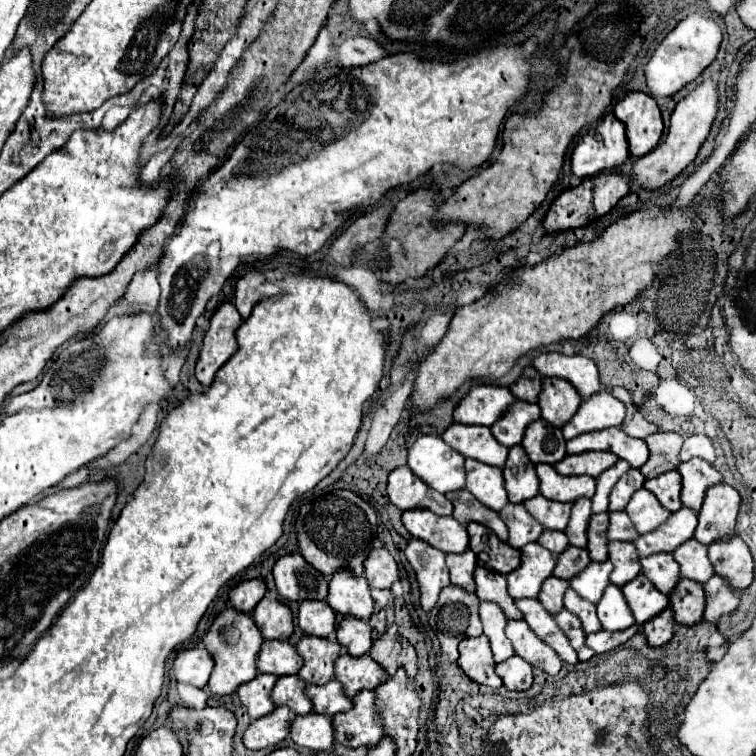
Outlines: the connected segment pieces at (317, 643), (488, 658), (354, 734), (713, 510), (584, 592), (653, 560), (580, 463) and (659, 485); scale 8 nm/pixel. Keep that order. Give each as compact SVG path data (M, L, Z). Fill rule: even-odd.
M303 636L297 642L297 652L303 658L303 668L299 676L309 684L325 684L333 678L333 662L341 654L341 646L337 642L329 642L327 638Z
M485 636L463 638L459 644L459 668L477 684L491 688L501 688L503 682L495 674L493 654L489 650L489 640Z
M361 690L353 696L353 708L333 716L335 742L359 748L359 746L377 746L383 738L381 722L377 722L375 710L375 692Z
M717 484L709 488L703 508L699 512L699 526L695 530L695 538L705 546L717 540L731 538L735 534L739 502L739 492L729 484Z
M609 560L605 562L589 562L585 570L575 574L569 580L569 586L585 600L589 602L599 602L605 586L609 584L609 574L613 570L613 564Z
M651 554L645 558L639 558L641 564L641 574L663 594L671 594L673 586L677 586L677 582L681 580L677 562L673 560L671 554Z
M581 452L565 456L555 464L555 470L563 476L588 475L597 478L603 470L611 468L619 458L613 452Z
M671 470L667 474L653 478L653 480L647 480L643 486L649 492L653 492L657 496L657 500L661 502L661 506L667 508L669 512L677 512L681 508L681 500L679 500L681 474L677 470Z

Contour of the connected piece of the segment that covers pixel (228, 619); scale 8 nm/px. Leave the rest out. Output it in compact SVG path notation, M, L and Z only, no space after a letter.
M225 608L223 612L219 612L219 616L213 620L209 632L203 638L203 644L207 648L207 652L213 656L215 660L215 668L211 672L209 678L209 690L217 696L225 696L237 690L239 684L249 682L257 676L257 668L255 668L255 658L257 652L263 644L263 636L257 630L253 618L249 614L243 614L235 608Z

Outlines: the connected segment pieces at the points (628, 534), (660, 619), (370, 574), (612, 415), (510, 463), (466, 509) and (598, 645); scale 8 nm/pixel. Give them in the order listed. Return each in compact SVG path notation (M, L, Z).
M609 512L609 528L607 528L607 538L609 540L633 542L637 536L639 534L633 528L631 518L625 512Z
M665 608L661 614L647 620L643 624L643 634L647 638L647 644L653 648L667 644L673 636L673 626L675 626L675 622L673 622L673 610L671 608Z
M385 548L371 550L363 566L365 566L365 578L371 588L391 588L391 584L399 580L397 562Z
M597 392L581 402L575 416L565 426L561 426L561 432L569 440L585 432L621 426L623 418L625 406L621 406L621 402L617 402L611 392Z
M521 446L509 448L509 456L503 466L503 478L509 502L513 504L521 504L539 494L539 478L535 474L535 466L529 462Z
M465 488L455 490L445 494L451 502L453 502L453 518L461 524L469 524L469 522L479 522L489 526L503 542L507 540L507 526L503 524L503 520L499 518L499 514L487 506L483 506L477 498L473 498L473 494L469 494Z
M633 624L631 628L625 628L625 630L617 630L617 632L609 632L609 630L599 630L595 634L589 634L585 644L589 648L593 648L597 654L601 652L609 652L613 648L619 648L621 644L625 644L633 634L637 634L639 626Z

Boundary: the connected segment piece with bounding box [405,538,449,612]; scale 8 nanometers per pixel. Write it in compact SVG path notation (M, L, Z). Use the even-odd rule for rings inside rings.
M411 538L405 548L405 558L415 570L421 594L421 608L431 612L439 600L439 592L449 586L449 570L445 566L445 554L423 540Z

